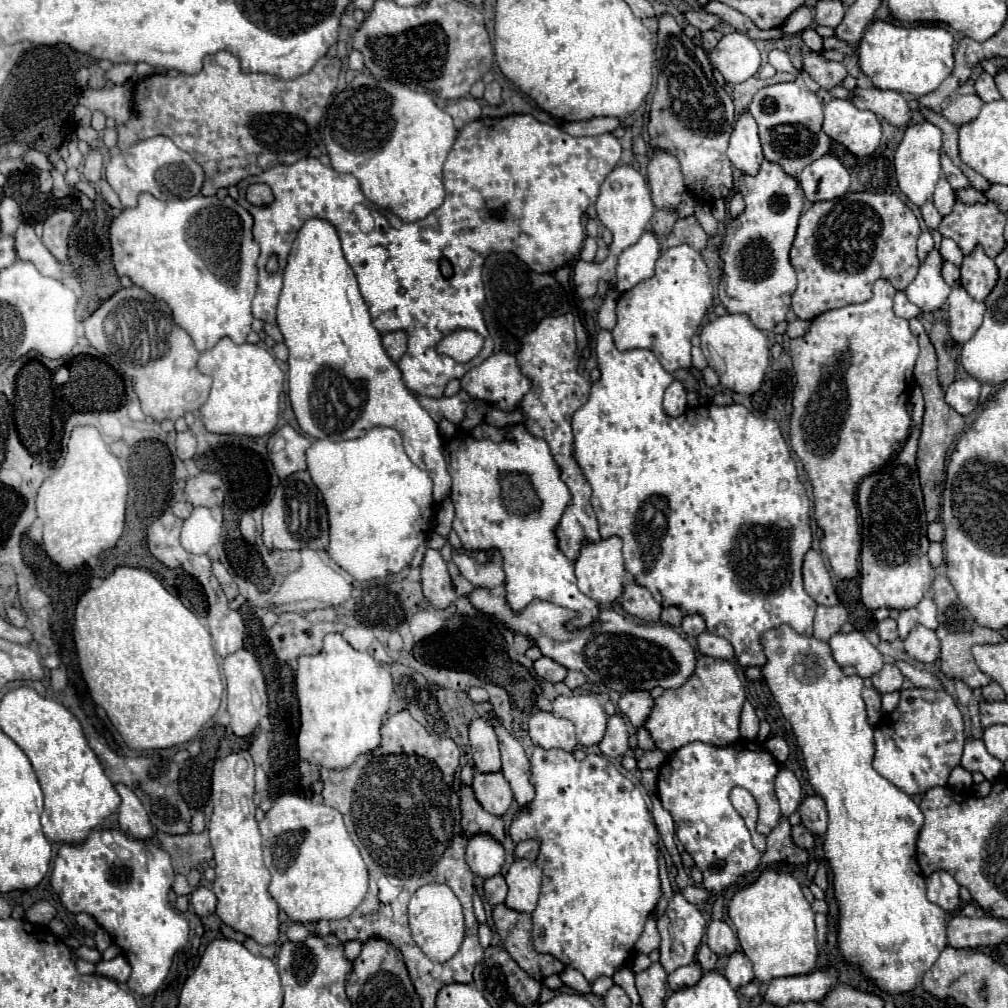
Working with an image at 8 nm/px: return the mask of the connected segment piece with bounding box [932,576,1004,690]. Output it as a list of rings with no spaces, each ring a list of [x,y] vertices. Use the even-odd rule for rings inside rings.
[[[936,576],[934,584],[932,584],[932,592],[934,592],[934,602],[938,606],[938,630],[936,636],[942,644],[942,654],[940,654],[940,662],[942,662],[942,672],[948,678],[960,678],[962,682],[966,682],[972,690],[978,690],[986,684],[990,684],[990,676],[986,676],[984,672],[980,672],[980,668],[976,666],[974,658],[972,658],[972,646],[974,644],[998,644],[1002,642],[1002,634],[996,630],[986,630],[980,624],[976,624],[976,620],[970,616],[970,612],[960,604],[954,586],[950,584],[950,580],[946,576]]]

